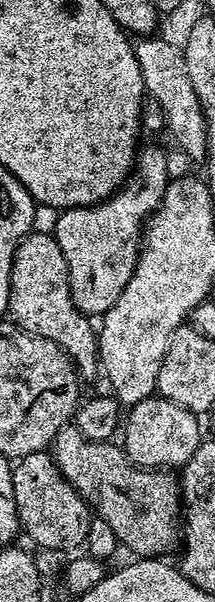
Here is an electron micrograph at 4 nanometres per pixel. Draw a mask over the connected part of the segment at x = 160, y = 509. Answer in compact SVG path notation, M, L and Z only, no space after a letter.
M70 422L59 430L51 445L53 461L67 482L71 482L78 494L98 517L101 517L117 535L118 545L130 548L137 558L161 558L179 544L179 513L183 504L179 499L179 480L172 471L139 468L132 464L125 454L124 447L108 440L88 440L79 431L76 423Z

